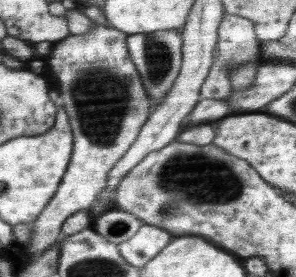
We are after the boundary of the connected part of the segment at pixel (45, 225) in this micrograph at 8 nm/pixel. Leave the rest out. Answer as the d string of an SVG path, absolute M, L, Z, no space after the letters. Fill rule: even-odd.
M94 24L86 34L70 34L59 42L53 43L51 53L45 58L49 66L48 69L52 71L52 75L58 81L55 88L60 94L60 99L62 99L62 107L69 117L74 143L70 163L68 163L68 168L56 193L40 212L40 215L32 222L30 240L26 243L28 245L26 251L32 260L36 259L38 255L42 255L50 245L54 245L60 239L62 226L68 217L80 210L88 210L92 207L94 200L98 198L98 194L106 186L108 172L130 149L136 140L136 136L139 135L140 129L148 119L152 102L148 98L148 92L142 86L140 73L130 58L126 37L128 37L127 33L115 29L113 26L106 27L106 25Z

